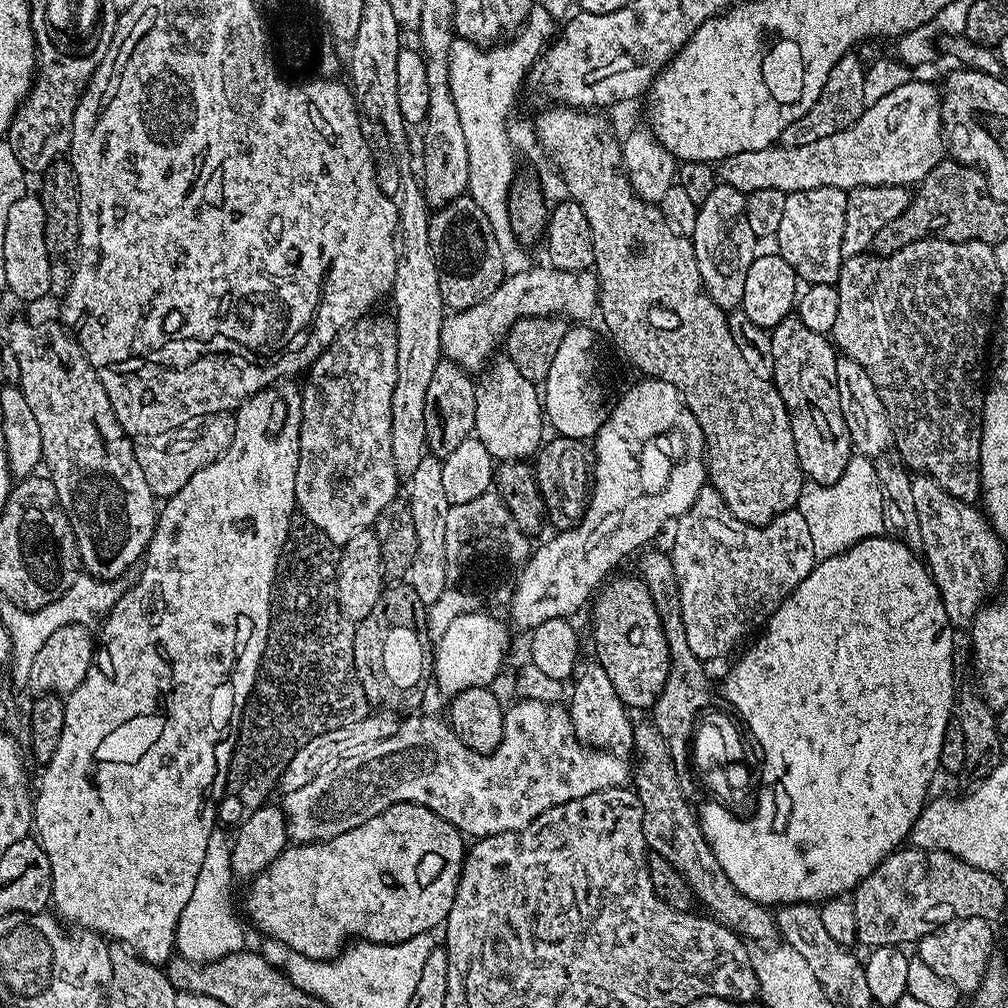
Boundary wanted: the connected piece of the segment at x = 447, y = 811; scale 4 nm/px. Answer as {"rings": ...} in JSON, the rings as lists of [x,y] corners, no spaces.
{"rings":[[[517,699],[515,703],[512,709],[509,707],[504,713],[505,734],[501,744],[488,755],[466,747],[444,720],[418,716],[420,714],[409,715],[409,720],[401,719],[397,732],[384,739],[384,758],[380,750],[378,758],[374,754],[364,753],[364,768],[358,762],[356,780],[329,772],[318,774],[314,782],[306,782],[306,786],[283,797],[282,808],[287,815],[289,841],[318,844],[321,840],[329,840],[338,834],[346,834],[346,830],[362,826],[362,822],[382,814],[382,810],[395,804],[421,804],[434,810],[434,814],[446,818],[446,822],[453,824],[465,837],[483,838],[503,832],[517,832],[530,826],[530,822],[554,806],[586,798],[586,794],[604,792],[607,788],[622,788],[629,783],[630,770],[628,772],[628,764],[622,758],[624,756],[581,742],[575,736],[569,709],[563,703],[524,699]]]}

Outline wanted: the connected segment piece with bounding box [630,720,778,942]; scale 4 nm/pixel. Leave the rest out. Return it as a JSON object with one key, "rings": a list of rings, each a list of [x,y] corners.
{"rings":[[[653,721],[637,723],[634,728],[634,745],[635,751],[640,752],[642,756],[642,770],[638,771],[631,777],[631,785],[639,798],[640,805],[643,807],[643,838],[645,847],[649,851],[662,855],[676,870],[685,876],[689,891],[695,893],[697,901],[706,906],[706,909],[720,924],[726,925],[728,930],[743,939],[750,942],[770,942],[778,934],[777,925],[773,913],[763,904],[756,904],[752,899],[746,898],[732,882],[726,877],[725,871],[719,865],[718,860],[709,848],[704,835],[701,834],[701,828],[695,811],[691,810],[686,800],[687,795],[681,790],[679,785],[680,775],[673,768],[658,770],[658,746],[660,750],[660,737],[657,727]]]}

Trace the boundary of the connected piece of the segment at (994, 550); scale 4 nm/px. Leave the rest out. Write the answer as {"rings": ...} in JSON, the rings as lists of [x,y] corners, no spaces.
{"rings":[[[923,474],[913,475],[912,486],[913,489],[911,493],[914,497],[915,509],[918,510],[919,529],[922,532],[923,559],[926,561],[931,571],[932,577],[936,579],[936,585],[938,586],[938,590],[940,591],[940,597],[942,598],[942,602],[946,606],[946,618],[950,618],[953,629],[967,629],[969,625],[971,625],[972,619],[976,617],[977,612],[980,611],[982,607],[982,602],[987,601],[989,597],[991,597],[988,595],[991,594],[992,587],[994,587],[995,584],[998,583],[999,580],[1002,579],[1004,576],[1004,552],[1006,552],[1005,545],[1001,544],[999,538],[996,537],[996,533],[993,532],[991,524],[988,523],[985,513],[981,511],[981,509],[977,507],[976,504],[967,504],[966,502],[962,502],[958,498],[954,498],[954,494],[950,494],[946,490],[942,490],[942,486],[938,486],[938,482],[933,476],[925,476]]]}

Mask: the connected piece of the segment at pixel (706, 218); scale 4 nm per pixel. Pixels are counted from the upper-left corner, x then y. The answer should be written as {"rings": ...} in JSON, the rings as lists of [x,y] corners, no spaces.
{"rings":[[[717,183],[706,202],[699,204],[698,223],[694,225],[691,242],[698,264],[736,264],[736,280],[740,280],[740,292],[746,294],[746,270],[756,261],[758,239],[746,222],[745,193],[734,190],[734,186]]]}

